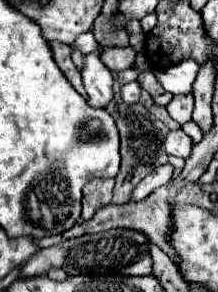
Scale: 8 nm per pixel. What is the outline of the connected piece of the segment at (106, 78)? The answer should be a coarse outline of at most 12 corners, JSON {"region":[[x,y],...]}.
{"region":[[102,47],[84,57],[82,81],[90,107],[112,101],[112,73]]}

